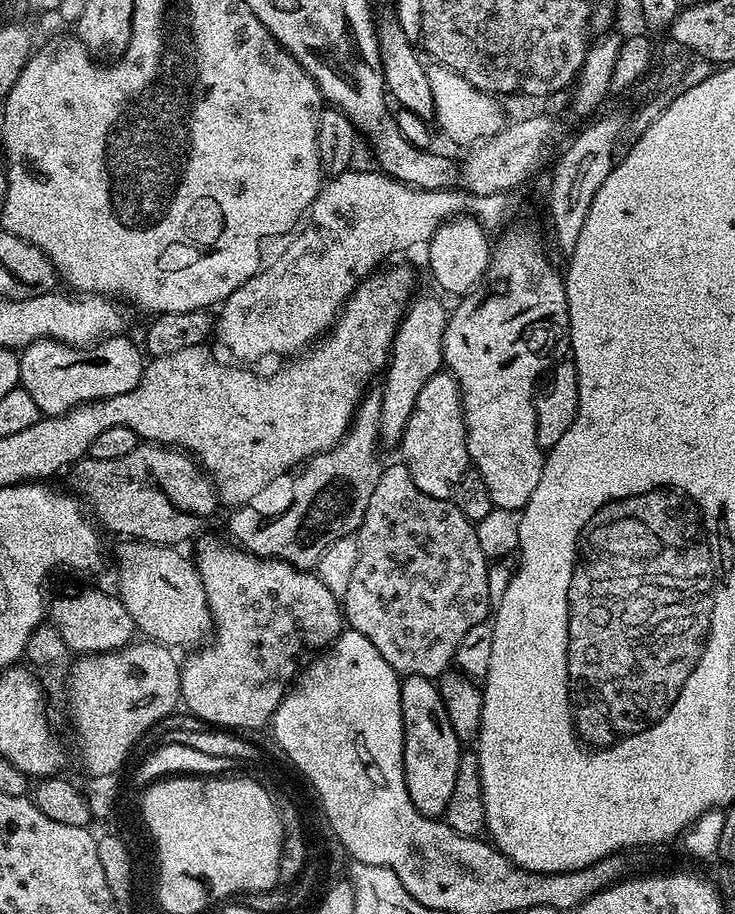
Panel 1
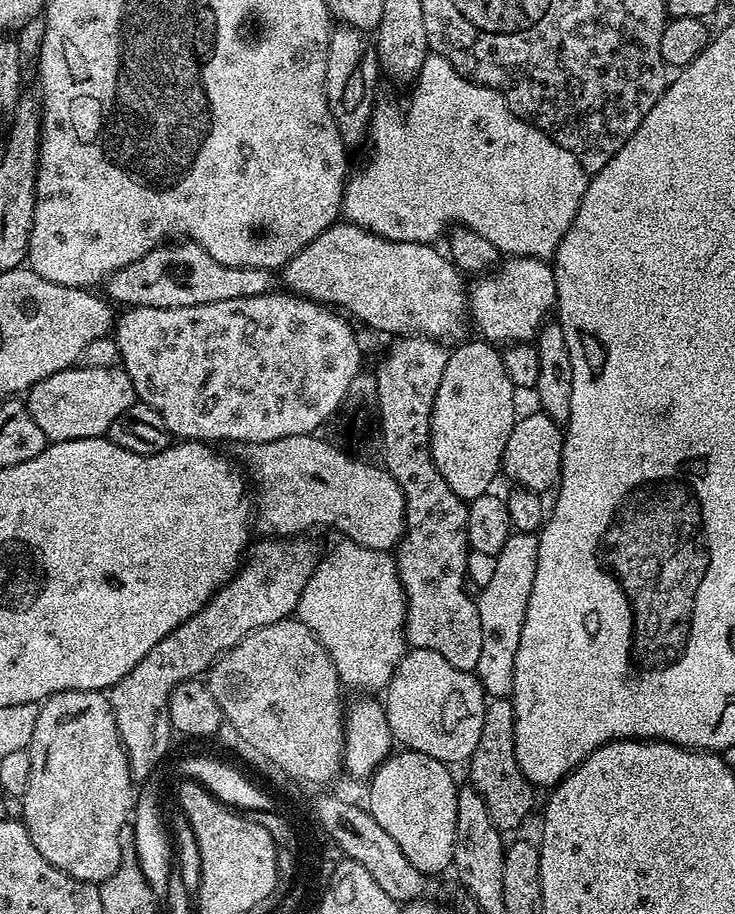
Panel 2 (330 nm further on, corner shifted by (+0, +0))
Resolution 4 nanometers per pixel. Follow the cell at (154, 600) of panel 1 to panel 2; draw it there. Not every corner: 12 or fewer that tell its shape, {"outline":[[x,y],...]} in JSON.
{"outline":[[299,618],[206,673],[220,715],[297,785],[341,775],[345,701]]}

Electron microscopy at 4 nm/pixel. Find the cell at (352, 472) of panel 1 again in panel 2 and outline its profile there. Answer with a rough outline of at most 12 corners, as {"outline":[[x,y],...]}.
{"outline":[[260,538],[232,578],[107,693],[133,781],[160,767],[168,699],[287,620],[318,563]]}

